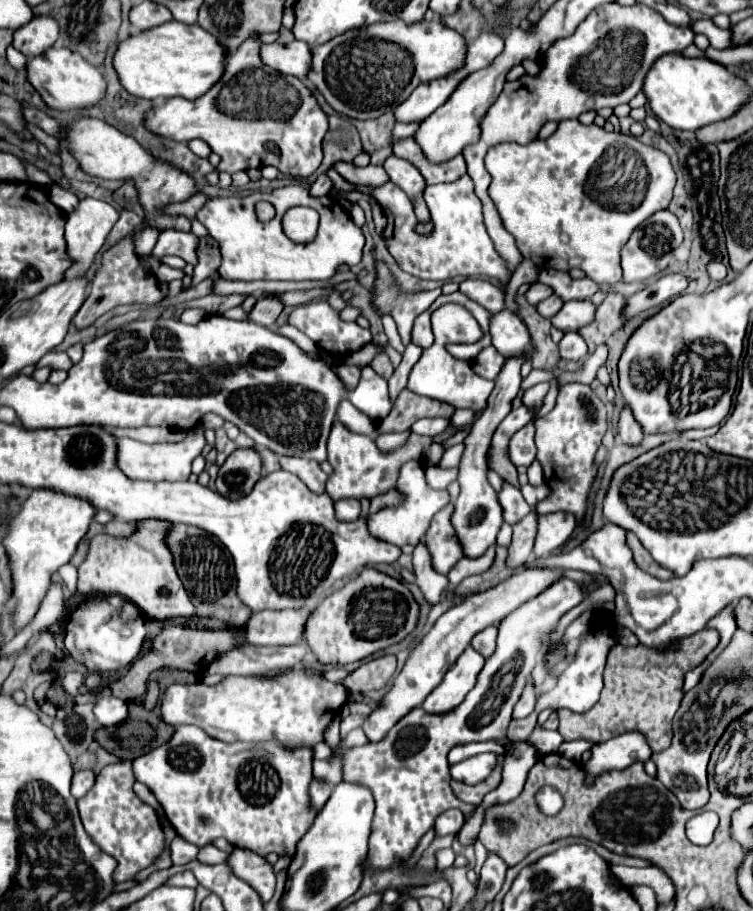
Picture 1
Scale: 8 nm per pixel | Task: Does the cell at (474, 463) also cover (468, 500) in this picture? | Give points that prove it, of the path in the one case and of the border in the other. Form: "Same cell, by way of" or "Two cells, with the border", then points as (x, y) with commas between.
Same cell, by way of (471, 471)

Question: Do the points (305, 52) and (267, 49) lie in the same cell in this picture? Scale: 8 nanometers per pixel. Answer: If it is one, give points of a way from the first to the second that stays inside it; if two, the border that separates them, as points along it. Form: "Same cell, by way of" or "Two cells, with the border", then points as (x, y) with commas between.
Same cell, by way of (302, 53)

